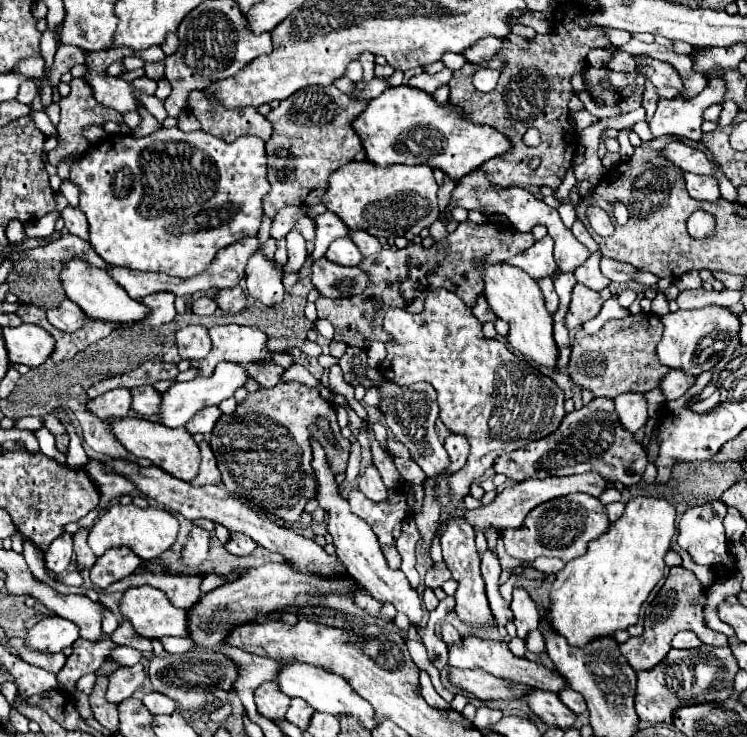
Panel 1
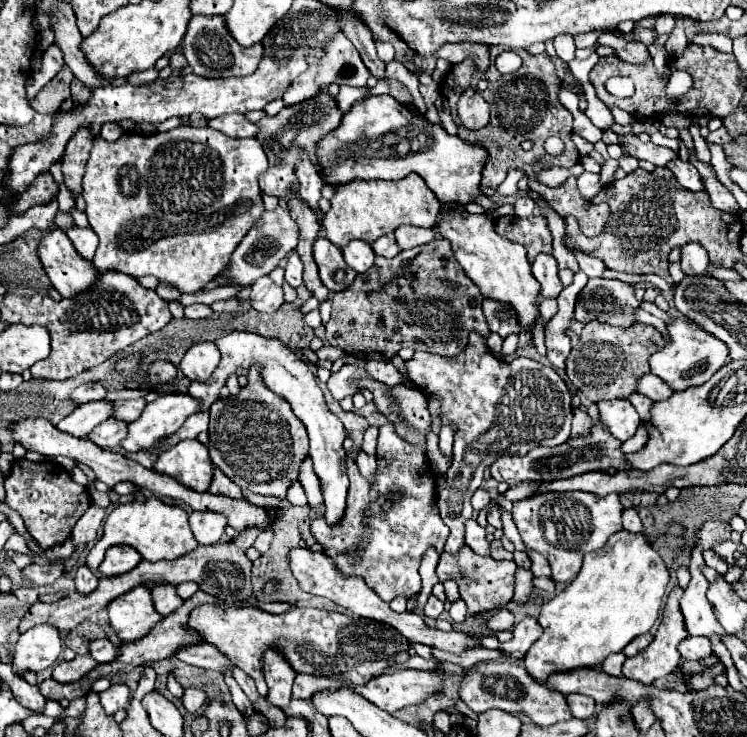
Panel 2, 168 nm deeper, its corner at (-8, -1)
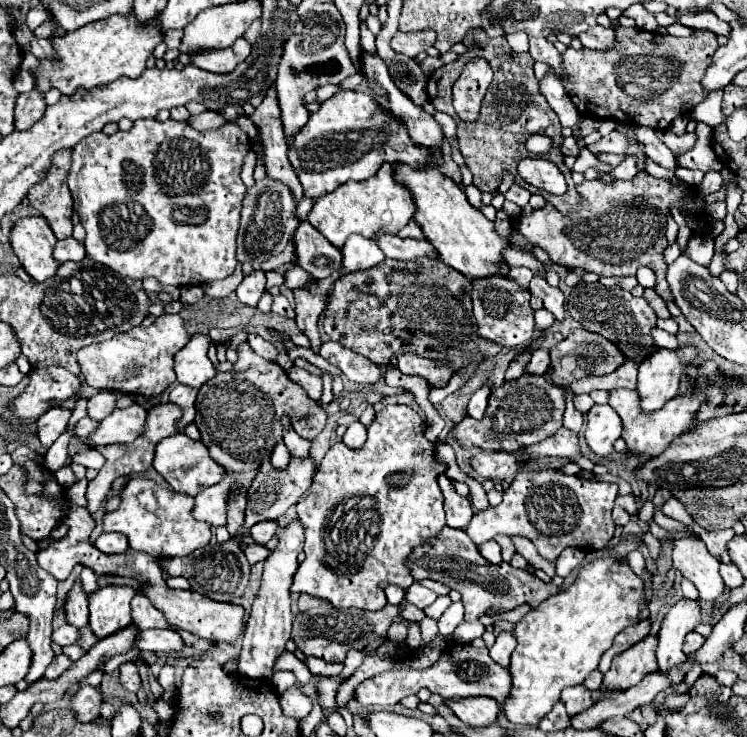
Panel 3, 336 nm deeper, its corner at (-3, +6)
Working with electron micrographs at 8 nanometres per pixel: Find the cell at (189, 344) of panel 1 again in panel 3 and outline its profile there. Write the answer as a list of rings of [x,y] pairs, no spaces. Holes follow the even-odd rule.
[[[195,334],[189,344],[175,356],[175,374],[177,382],[189,388],[199,388],[209,378],[215,376],[215,366],[207,356],[209,336]]]

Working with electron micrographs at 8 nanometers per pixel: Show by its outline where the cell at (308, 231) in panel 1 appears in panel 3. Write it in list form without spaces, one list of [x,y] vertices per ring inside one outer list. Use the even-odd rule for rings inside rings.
[[[269,176],[255,180],[245,192],[243,210],[241,210],[241,228],[237,236],[237,260],[259,266],[261,262],[277,256],[285,250],[287,242],[293,238],[299,220],[295,216],[295,200],[287,184],[281,184]]]

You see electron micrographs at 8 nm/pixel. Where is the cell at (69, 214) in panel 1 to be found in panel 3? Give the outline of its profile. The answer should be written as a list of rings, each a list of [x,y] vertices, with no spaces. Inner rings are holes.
[[[65,238],[65,240],[59,240],[55,244],[55,250],[53,250],[53,256],[59,264],[65,264],[65,262],[77,262],[85,256],[85,246],[79,244],[75,238]]]

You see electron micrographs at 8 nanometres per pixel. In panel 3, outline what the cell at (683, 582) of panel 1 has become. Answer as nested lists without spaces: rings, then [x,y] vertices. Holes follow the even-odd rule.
[[[647,636],[645,640],[637,642],[635,646],[627,648],[625,652],[617,654],[613,658],[613,664],[609,672],[603,676],[601,684],[601,698],[607,698],[607,692],[621,692],[637,682],[643,680],[643,676],[657,672],[657,660],[655,660],[655,648],[657,648],[657,638]]]

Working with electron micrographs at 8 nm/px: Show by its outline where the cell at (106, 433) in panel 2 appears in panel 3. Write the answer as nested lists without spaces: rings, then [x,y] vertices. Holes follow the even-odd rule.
[[[85,416],[85,418],[81,418],[81,420],[75,424],[75,430],[73,430],[73,434],[75,434],[75,436],[81,436],[81,438],[85,438],[85,436],[93,434],[95,430],[97,430],[97,422],[95,422],[95,420],[91,420],[89,416]]]

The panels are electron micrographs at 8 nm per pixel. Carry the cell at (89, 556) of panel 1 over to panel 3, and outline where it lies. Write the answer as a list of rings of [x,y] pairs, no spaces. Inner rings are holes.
[[[75,582],[67,600],[67,622],[75,628],[83,628],[87,626],[87,616],[89,616],[87,594],[81,590],[81,582]]]

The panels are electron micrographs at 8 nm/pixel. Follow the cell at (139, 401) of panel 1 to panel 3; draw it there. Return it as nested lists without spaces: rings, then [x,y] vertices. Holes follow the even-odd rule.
[[[99,392],[93,398],[89,398],[89,402],[87,402],[89,418],[103,420],[105,416],[109,416],[115,408],[115,400],[117,400],[117,394],[111,394],[111,392]]]

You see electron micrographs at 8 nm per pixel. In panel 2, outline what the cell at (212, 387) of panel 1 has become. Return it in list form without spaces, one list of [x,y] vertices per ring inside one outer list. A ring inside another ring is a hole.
[[[168,393],[146,405],[144,413],[128,425],[128,437],[122,441],[126,451],[146,451],[164,435],[176,433],[182,423],[198,413],[202,403],[188,393]]]

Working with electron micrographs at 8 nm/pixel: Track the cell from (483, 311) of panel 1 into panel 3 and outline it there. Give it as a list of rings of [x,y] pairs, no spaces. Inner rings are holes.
[[[487,276],[481,280],[471,280],[473,292],[473,316],[477,320],[477,332],[481,338],[501,344],[505,348],[517,348],[525,346],[533,338],[533,308],[529,306],[531,292],[523,286],[519,286],[515,280],[507,276]]]

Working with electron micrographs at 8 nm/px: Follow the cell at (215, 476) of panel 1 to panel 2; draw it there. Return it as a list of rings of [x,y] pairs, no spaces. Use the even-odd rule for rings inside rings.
[[[214,467],[214,479],[212,479],[212,485],[208,491],[228,495],[228,497],[236,497],[236,499],[244,497],[242,489],[238,485],[234,485],[234,481],[230,481],[226,475],[222,475],[222,471],[218,471],[218,467]]]

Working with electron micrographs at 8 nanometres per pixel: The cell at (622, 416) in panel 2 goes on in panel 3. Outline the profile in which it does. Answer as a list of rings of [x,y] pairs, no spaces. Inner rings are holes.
[[[609,404],[593,406],[587,414],[587,430],[585,430],[585,442],[591,448],[591,452],[599,458],[607,458],[613,452],[613,442],[621,436],[623,426],[621,418]]]

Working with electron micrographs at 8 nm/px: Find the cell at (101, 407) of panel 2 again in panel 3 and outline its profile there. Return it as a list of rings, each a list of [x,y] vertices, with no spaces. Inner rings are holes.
[[[51,408],[49,412],[45,412],[45,414],[37,420],[35,434],[37,434],[37,438],[41,440],[41,444],[43,444],[45,448],[49,448],[49,446],[59,438],[59,434],[63,434],[69,418],[71,418],[71,412],[69,412],[69,410]]]

